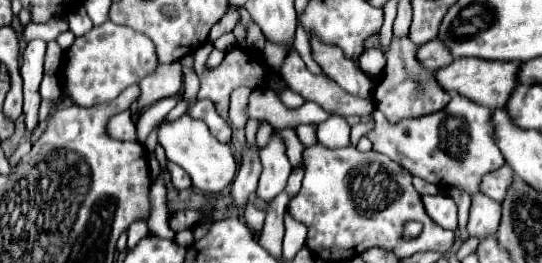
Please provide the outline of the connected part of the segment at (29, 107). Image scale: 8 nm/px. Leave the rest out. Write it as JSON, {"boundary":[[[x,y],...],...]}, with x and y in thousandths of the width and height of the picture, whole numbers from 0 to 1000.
{"boundary":[[[57,152],[42,198],[39,297],[42,297],[42,441],[50,494],[61,494],[72,464],[72,319],[79,297],[79,213],[83,160]]]}

